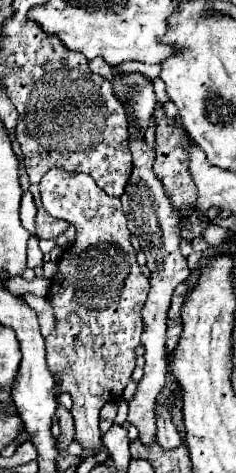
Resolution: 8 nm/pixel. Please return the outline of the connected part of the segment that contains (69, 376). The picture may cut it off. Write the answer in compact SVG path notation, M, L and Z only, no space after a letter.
M49 170L41 182L41 202L43 208L57 218L73 222L77 228L77 238L59 260L59 270L51 278L51 288L47 300L55 314L55 328L45 338L47 344L47 366L53 376L57 376L57 390L69 392L73 398L73 420L75 420L75 440L83 448L101 450L101 432L99 432L99 410L105 402L115 402L121 396L121 390L131 380L135 370L135 348L141 344L143 320L141 310L149 294L149 280L141 274L137 266L137 256L131 246L131 232L127 230L127 220L121 208L121 200L107 196L89 174L67 172L67 170Z

